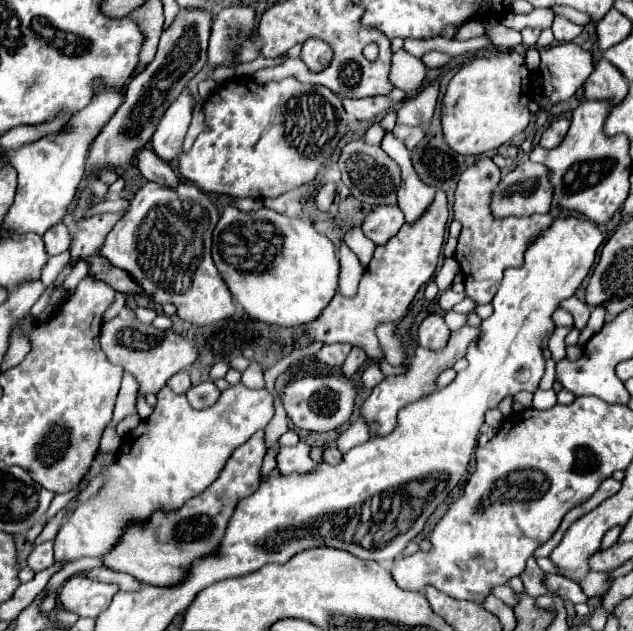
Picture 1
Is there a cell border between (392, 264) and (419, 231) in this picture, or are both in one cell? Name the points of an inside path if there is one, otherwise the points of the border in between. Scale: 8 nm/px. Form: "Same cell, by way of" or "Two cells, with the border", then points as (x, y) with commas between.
Same cell, by way of (413, 248)

